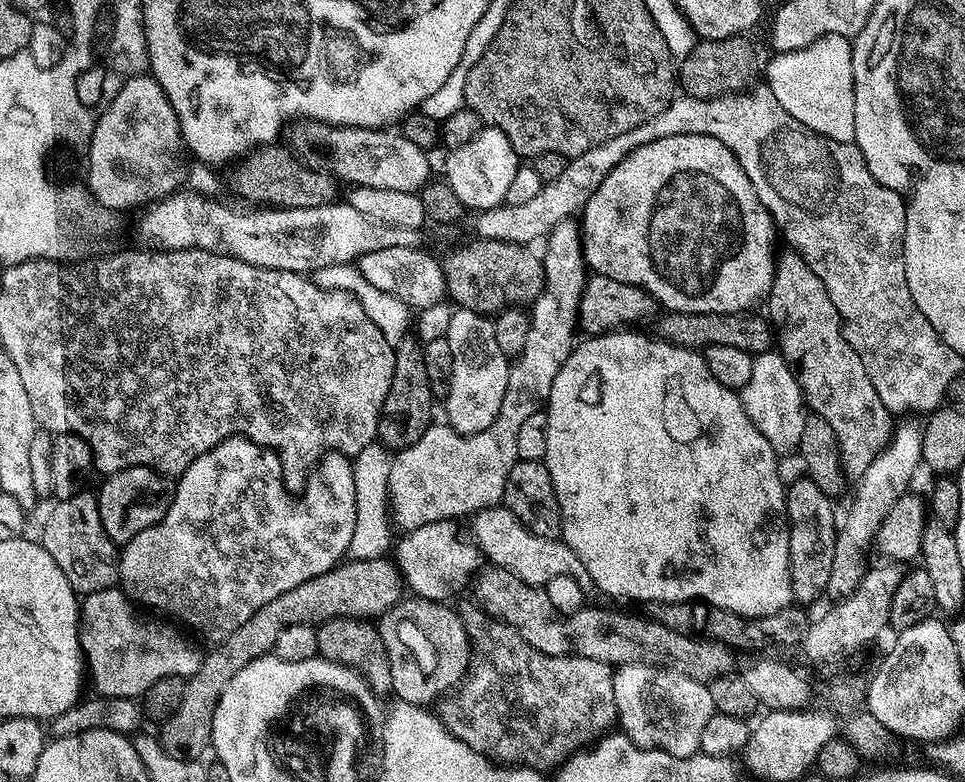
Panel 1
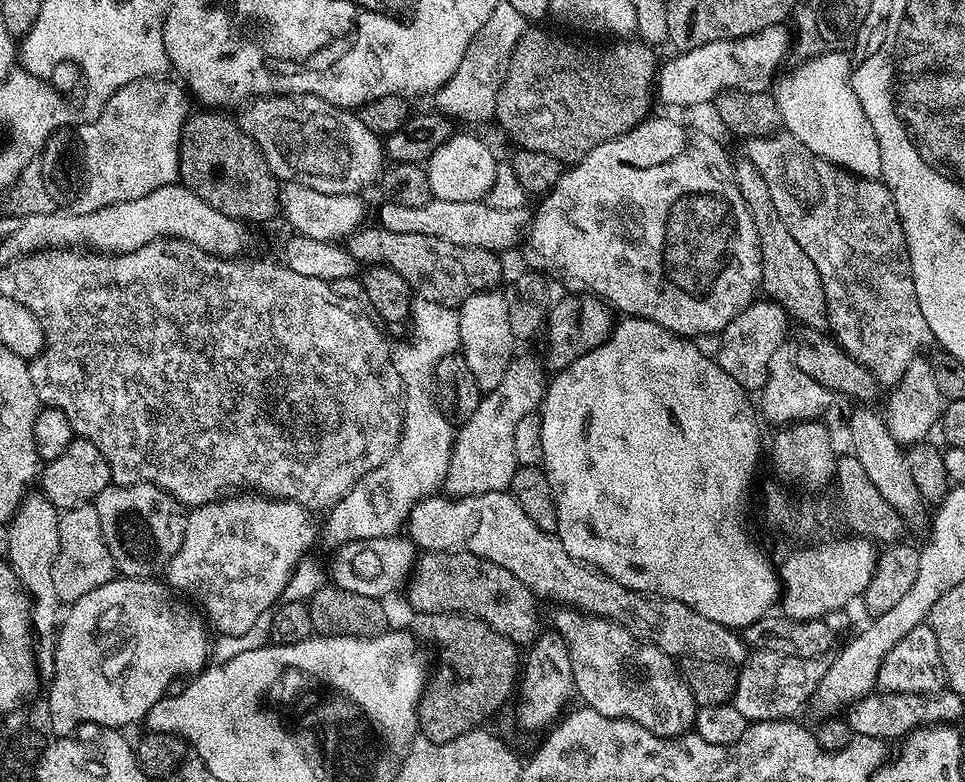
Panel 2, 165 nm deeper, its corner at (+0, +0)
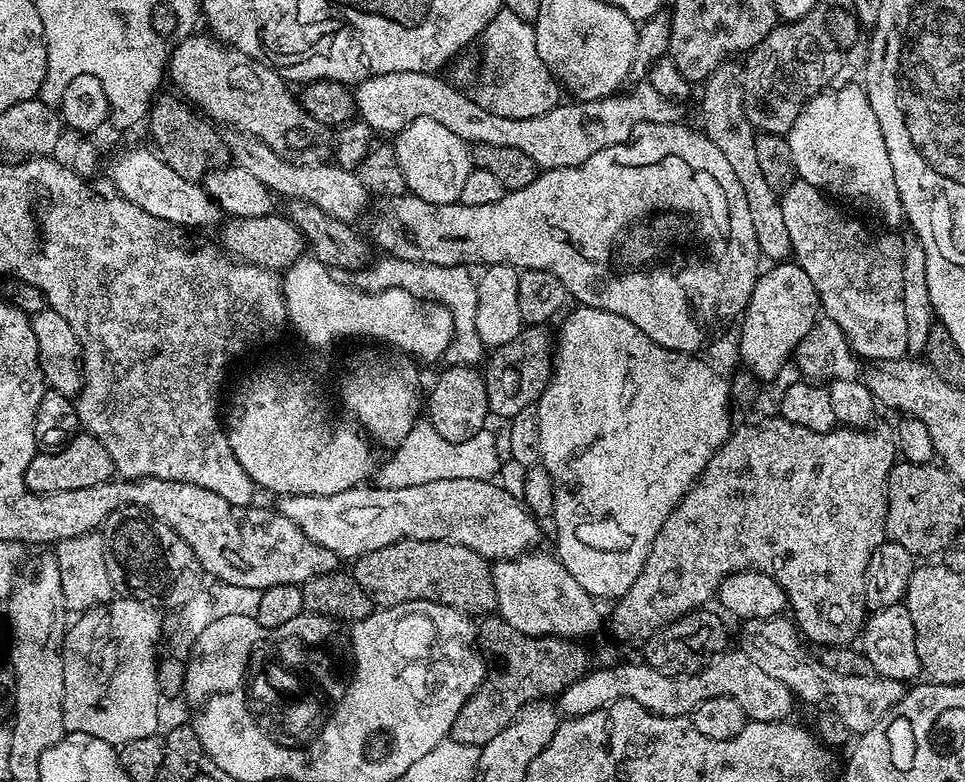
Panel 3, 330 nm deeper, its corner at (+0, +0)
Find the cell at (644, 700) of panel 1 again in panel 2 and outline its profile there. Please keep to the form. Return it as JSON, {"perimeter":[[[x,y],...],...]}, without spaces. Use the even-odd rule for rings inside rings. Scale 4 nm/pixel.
{"perimeter":[[[567,606],[555,610],[553,629],[566,642],[574,670],[574,692],[587,707],[610,718],[638,722],[659,736],[675,738],[693,731],[698,706],[673,657],[630,635],[613,620]]]}

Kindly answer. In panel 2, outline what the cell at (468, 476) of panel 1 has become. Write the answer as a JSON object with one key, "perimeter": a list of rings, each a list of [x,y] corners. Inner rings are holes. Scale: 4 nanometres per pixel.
{"perimeter":[[[513,355],[502,382],[492,392],[483,393],[478,410],[459,425],[456,446],[444,480],[443,491],[449,497],[473,496],[487,492],[507,492],[518,467],[514,458],[514,430],[526,414],[536,412],[544,403],[546,369],[532,356]]]}

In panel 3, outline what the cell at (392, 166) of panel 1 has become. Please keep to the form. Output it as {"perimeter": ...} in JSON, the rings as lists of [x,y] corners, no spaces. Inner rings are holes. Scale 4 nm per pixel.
{"perimeter":[[[185,35],[181,39],[184,41],[171,49],[166,65],[167,75],[180,87],[179,95],[189,105],[204,108],[200,109],[203,115],[225,129],[244,132],[258,138],[258,142],[266,142],[274,154],[287,160],[323,164],[333,155],[333,129],[306,114],[294,92],[292,96],[288,89],[289,81],[283,80],[270,66],[220,43],[211,35],[196,35]]]}

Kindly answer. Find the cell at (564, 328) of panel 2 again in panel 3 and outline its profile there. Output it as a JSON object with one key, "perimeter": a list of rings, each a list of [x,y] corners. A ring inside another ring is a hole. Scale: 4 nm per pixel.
{"perimeter":[[[524,326],[518,338],[506,342],[500,348],[491,349],[482,371],[486,382],[488,410],[493,417],[511,418],[522,410],[532,408],[548,389],[554,367],[554,336],[548,330],[544,326]]]}

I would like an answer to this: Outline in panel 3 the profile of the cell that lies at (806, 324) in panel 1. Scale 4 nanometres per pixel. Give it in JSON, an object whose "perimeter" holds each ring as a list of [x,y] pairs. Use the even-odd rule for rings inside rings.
{"perimeter":[[[739,63],[719,64],[703,81],[700,92],[700,124],[704,136],[722,150],[726,163],[734,169],[738,177],[738,188],[746,194],[746,206],[750,209],[750,222],[754,226],[754,238],[758,238],[761,257],[772,262],[784,262],[792,256],[790,234],[786,230],[786,221],[782,218],[780,196],[766,182],[758,163],[758,153],[754,151],[754,142],[758,135],[750,118],[746,118],[744,109],[744,82]]]}

